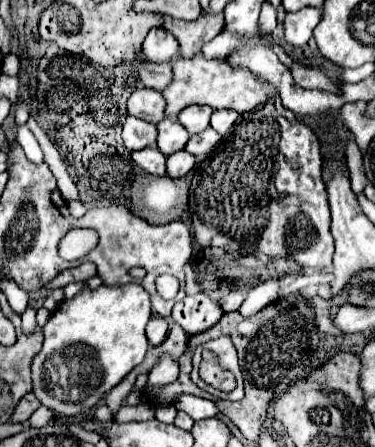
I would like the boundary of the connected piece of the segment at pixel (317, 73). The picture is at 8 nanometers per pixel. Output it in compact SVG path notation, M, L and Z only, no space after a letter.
M271 39L273 51L290 70L295 83L305 89L327 91L338 95L338 86L319 68L307 68L292 60L292 58Z

